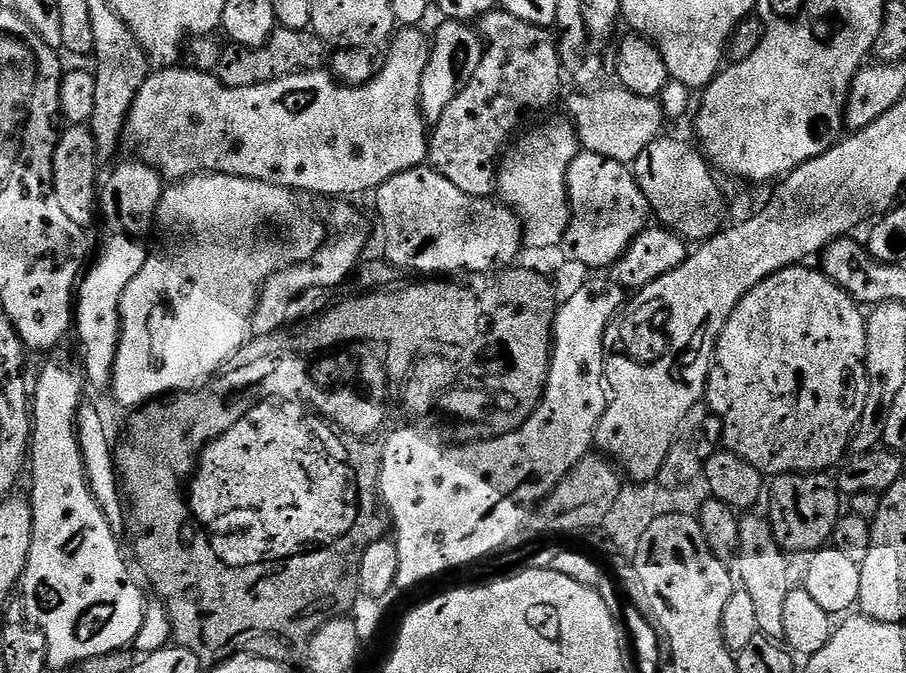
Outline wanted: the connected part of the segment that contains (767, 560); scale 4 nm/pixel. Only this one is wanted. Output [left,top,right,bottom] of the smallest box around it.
[738,510,794,642]

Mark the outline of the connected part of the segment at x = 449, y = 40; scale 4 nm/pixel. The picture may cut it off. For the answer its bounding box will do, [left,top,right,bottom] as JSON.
[422,19,484,122]

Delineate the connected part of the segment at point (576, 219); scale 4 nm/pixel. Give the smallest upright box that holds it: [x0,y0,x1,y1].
[566,150,650,270]

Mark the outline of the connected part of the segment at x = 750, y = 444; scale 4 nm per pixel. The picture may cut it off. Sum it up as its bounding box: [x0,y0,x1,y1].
[706,266,868,474]

